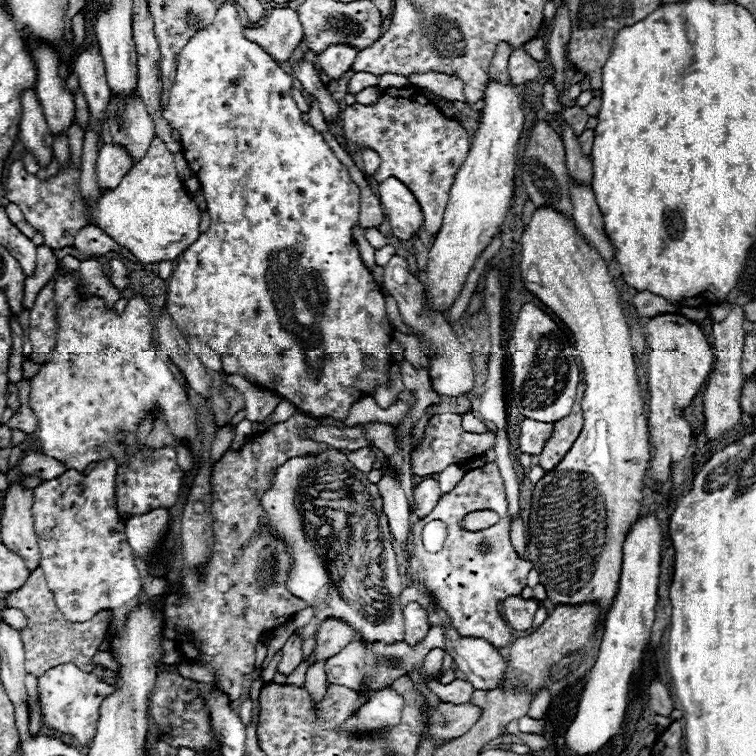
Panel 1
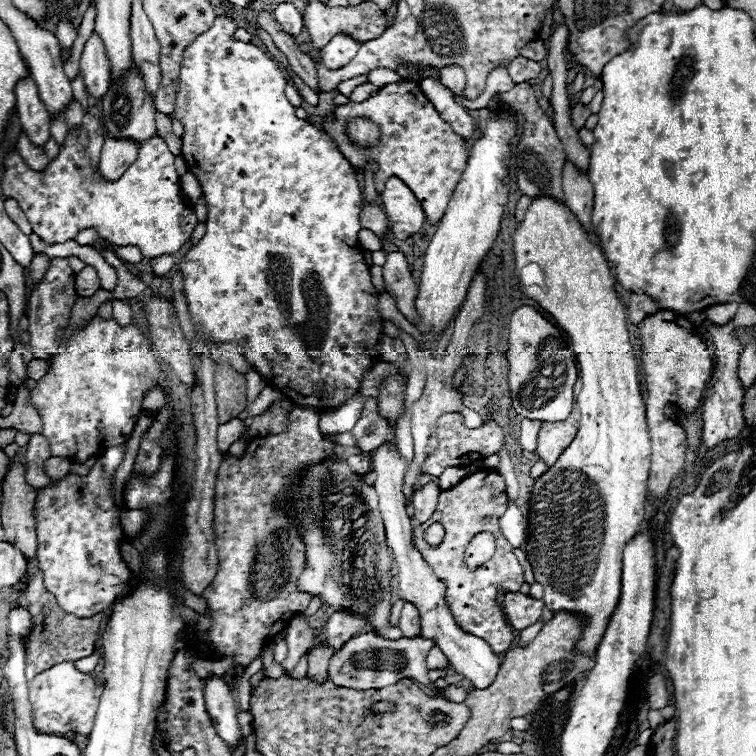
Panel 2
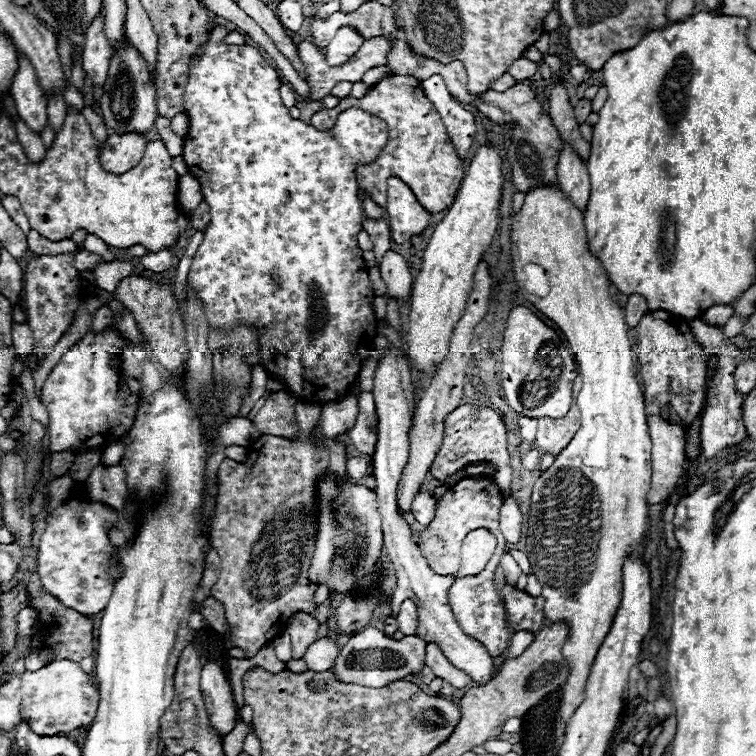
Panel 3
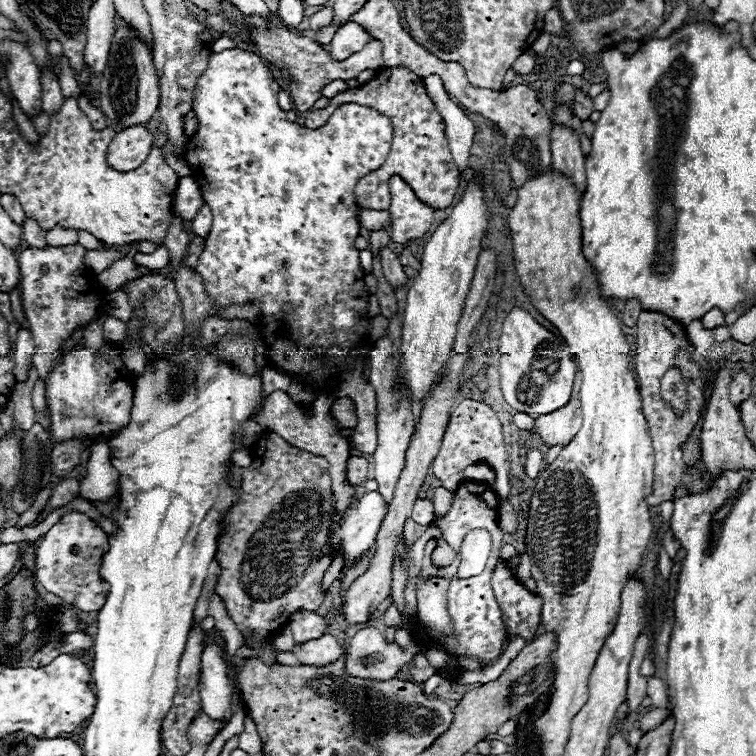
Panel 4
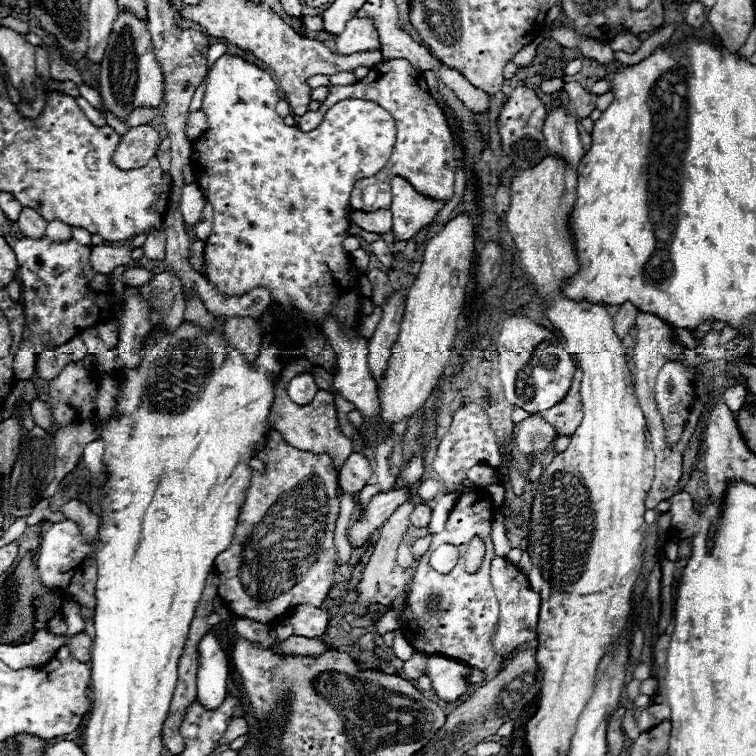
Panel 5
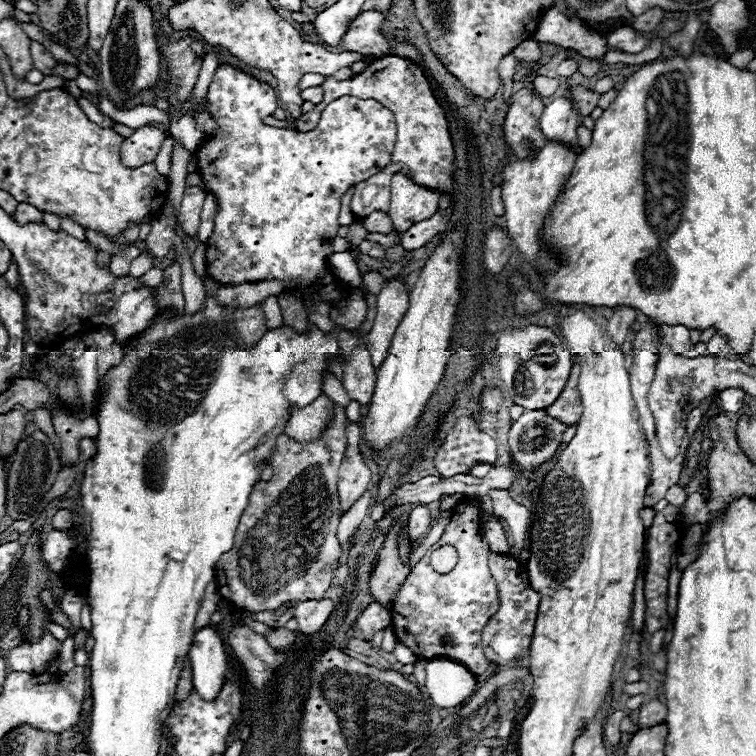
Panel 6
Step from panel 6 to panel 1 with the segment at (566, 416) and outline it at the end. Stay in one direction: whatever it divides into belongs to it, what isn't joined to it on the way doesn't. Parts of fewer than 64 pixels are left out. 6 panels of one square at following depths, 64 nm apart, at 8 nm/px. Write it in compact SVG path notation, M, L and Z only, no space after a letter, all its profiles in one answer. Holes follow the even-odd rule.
M574 408L568 418L560 420L554 424L552 436L546 440L542 452L538 454L538 464L548 472L556 466L556 462L560 462L560 458L564 458L564 454L570 450L570 446L574 444L574 440L578 438L582 430L582 410Z

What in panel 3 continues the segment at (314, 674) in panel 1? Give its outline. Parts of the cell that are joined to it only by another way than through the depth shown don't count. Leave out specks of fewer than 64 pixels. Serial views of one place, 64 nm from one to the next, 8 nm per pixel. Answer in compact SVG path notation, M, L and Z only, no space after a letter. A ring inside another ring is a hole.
M326 636L326 638L320 638L320 640L312 642L312 644L306 648L302 660L308 664L310 670L320 672L320 670L332 668L332 664L334 664L334 660L336 660L338 654L340 654L340 648L338 648L336 640Z

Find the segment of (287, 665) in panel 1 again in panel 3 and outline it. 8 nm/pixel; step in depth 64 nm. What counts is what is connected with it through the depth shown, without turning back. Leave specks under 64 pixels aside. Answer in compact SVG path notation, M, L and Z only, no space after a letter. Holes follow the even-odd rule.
M296 612L286 630L292 640L292 658L302 658L306 648L320 638L320 622L306 612Z

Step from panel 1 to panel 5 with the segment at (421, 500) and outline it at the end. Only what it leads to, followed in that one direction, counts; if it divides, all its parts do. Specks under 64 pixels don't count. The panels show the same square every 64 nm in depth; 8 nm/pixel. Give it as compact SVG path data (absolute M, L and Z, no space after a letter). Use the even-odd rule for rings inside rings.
M416 504L414 512L412 512L412 526L426 528L430 522L430 514L432 514L432 510L426 504Z

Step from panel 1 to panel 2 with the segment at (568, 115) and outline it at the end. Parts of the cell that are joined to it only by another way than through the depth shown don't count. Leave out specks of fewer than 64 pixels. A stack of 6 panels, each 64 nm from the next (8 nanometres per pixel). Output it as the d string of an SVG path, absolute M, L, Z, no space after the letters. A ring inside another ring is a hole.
M576 104L576 106L572 108L572 122L576 122L576 128L578 128L578 130L580 130L580 126L584 126L584 122L586 122L588 116L590 116L588 104Z

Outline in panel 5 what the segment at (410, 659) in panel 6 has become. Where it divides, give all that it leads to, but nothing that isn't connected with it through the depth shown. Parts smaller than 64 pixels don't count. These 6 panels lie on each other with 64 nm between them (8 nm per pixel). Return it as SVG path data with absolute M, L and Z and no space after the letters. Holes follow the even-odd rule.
M398 629L395 631L395 638L393 643L394 656L400 658L402 662L410 660L410 656L414 654L414 648L408 644L408 640L404 638L402 630Z

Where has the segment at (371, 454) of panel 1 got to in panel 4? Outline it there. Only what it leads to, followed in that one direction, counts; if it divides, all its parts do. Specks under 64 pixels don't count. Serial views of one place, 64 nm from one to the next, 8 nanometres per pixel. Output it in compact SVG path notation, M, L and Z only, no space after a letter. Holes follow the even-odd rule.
M350 456L346 466L346 480L350 486L362 486L368 480L370 462L364 456Z

